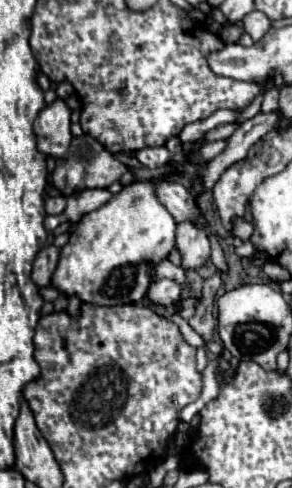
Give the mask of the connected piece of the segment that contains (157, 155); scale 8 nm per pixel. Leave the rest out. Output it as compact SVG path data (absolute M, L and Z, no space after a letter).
M143 148L143 150L135 152L135 156L147 168L159 168L173 160L173 154L167 148Z

